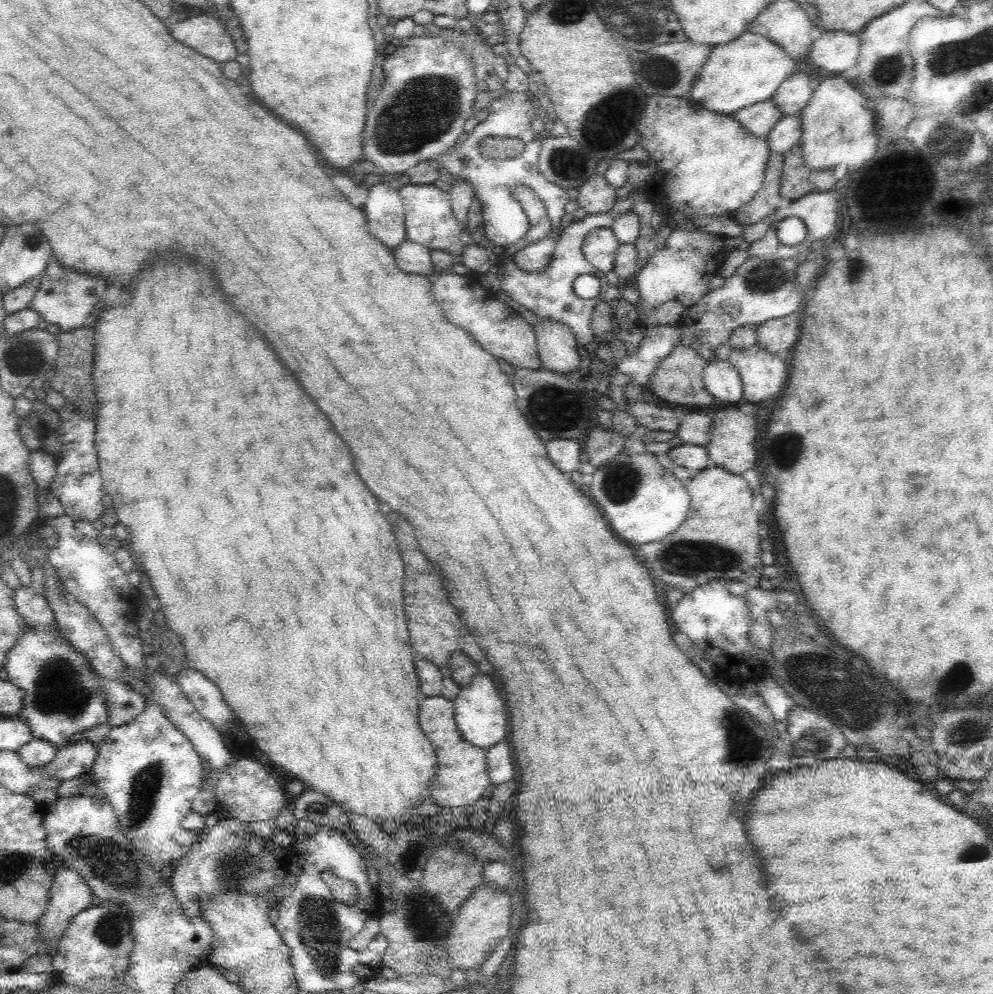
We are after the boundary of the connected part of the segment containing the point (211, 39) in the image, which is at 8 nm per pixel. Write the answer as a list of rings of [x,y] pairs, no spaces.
[[[204,13],[182,17],[172,24],[169,31],[176,41],[216,62],[228,62],[238,55],[230,33],[224,28],[224,23],[214,15]]]

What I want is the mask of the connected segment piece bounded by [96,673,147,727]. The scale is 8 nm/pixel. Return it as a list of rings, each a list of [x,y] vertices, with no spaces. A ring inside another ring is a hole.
[[[99,676],[102,681],[102,687],[104,687],[104,693],[106,693],[106,706],[108,707],[107,724],[112,727],[118,727],[128,724],[133,718],[136,718],[146,706],[147,696],[145,692],[136,692],[129,685],[119,680],[112,680],[105,676]]]

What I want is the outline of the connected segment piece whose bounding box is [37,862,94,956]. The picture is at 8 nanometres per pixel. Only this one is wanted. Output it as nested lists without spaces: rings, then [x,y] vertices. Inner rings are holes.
[[[56,862],[56,873],[53,876],[52,888],[49,890],[49,903],[47,911],[40,917],[37,923],[40,936],[44,939],[44,948],[40,953],[53,956],[56,954],[58,942],[61,936],[66,932],[68,924],[76,914],[81,913],[85,908],[88,908],[92,904],[92,889],[88,887],[84,876],[80,875],[78,871],[61,862]]]

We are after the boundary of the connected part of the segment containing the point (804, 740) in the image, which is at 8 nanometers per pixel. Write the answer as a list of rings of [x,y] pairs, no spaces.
[[[794,706],[785,723],[795,756],[830,760],[838,758],[847,745],[844,733],[818,712]]]

